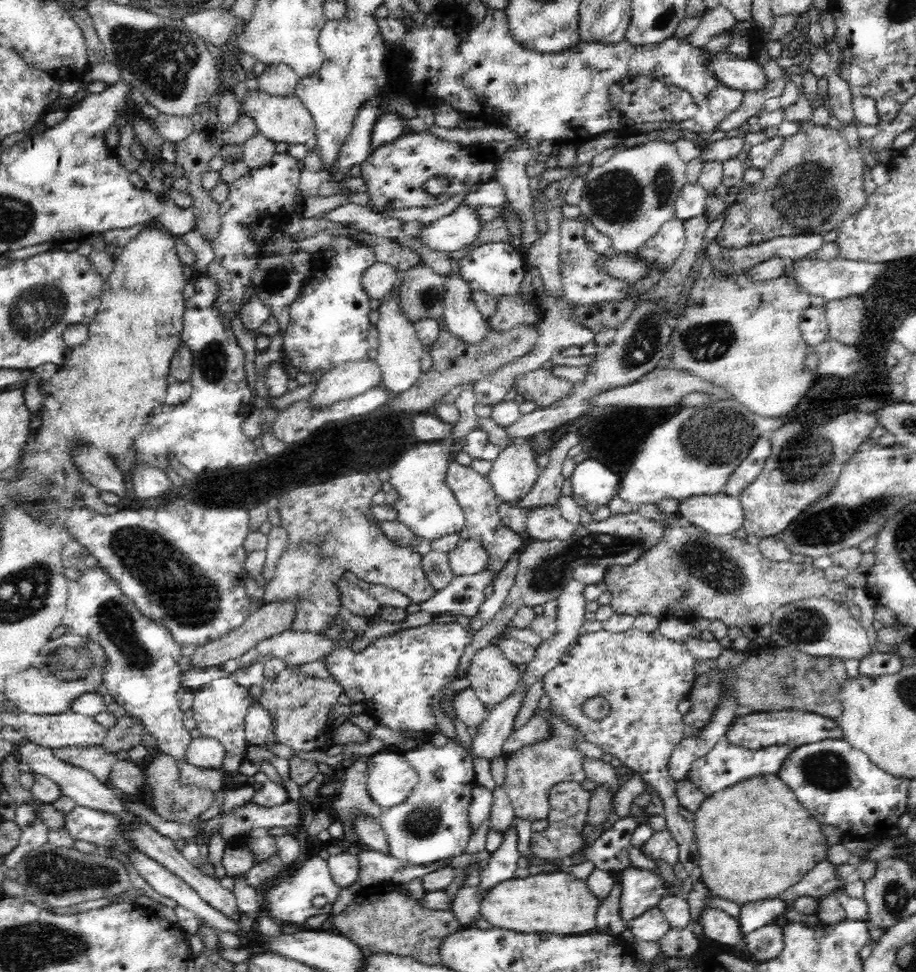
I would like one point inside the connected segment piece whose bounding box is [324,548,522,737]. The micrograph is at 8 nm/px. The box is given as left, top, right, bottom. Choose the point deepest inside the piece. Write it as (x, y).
(400, 674)

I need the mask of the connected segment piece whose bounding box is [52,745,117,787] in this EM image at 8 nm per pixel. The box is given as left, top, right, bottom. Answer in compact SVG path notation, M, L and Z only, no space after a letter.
M102 745L54 748L52 753L68 764L88 770L97 780L110 787L109 774L117 759L115 754L106 751Z

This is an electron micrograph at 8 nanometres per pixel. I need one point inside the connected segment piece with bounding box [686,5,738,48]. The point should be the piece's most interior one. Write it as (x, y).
(717, 20)

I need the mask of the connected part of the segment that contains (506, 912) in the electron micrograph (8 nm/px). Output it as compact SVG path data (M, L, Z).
M561 869L500 882L485 894L479 914L493 927L518 933L580 935L596 930L600 903L597 895L588 888L586 879L577 879Z

